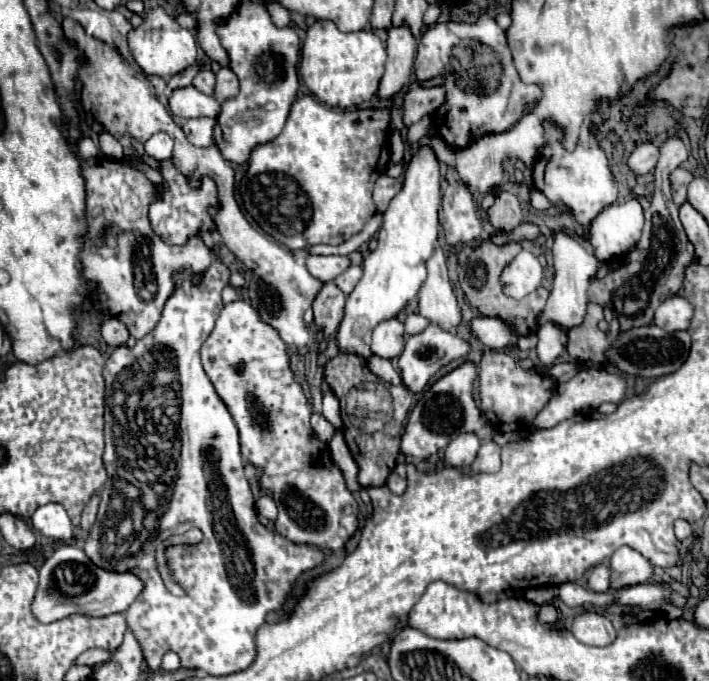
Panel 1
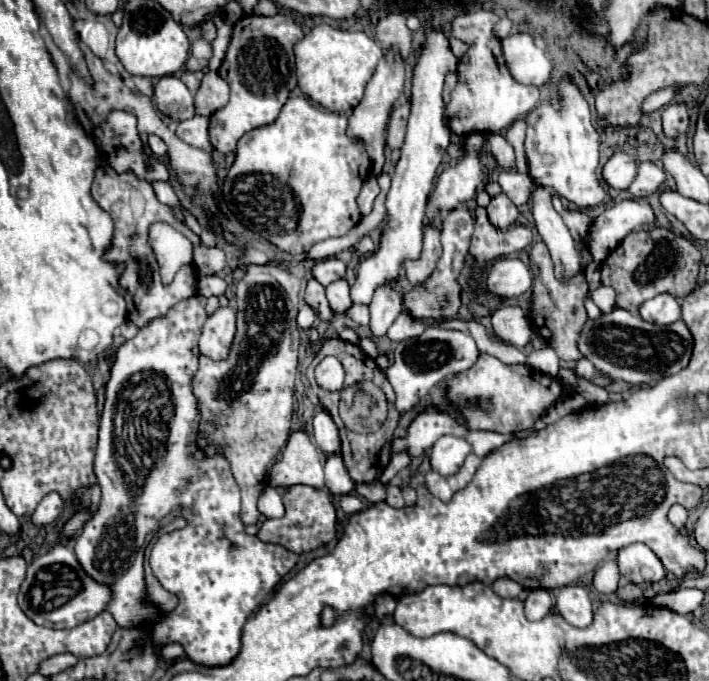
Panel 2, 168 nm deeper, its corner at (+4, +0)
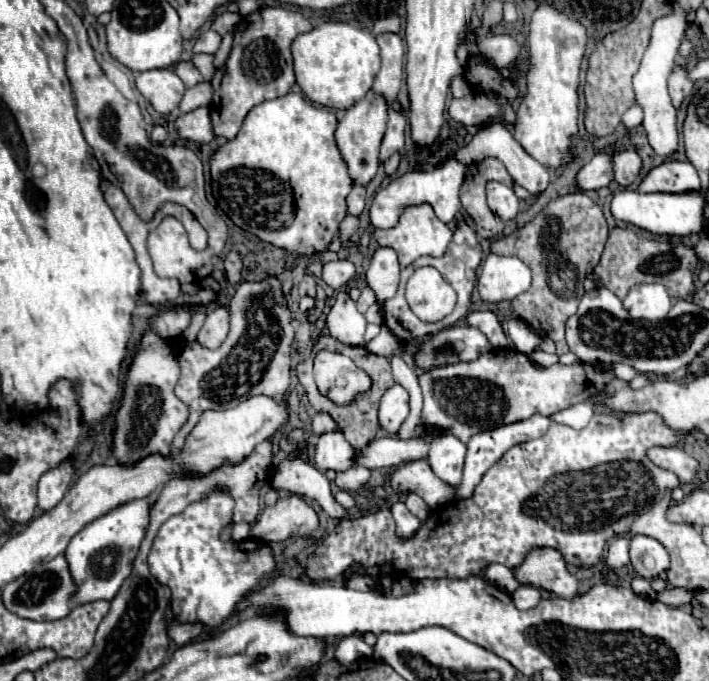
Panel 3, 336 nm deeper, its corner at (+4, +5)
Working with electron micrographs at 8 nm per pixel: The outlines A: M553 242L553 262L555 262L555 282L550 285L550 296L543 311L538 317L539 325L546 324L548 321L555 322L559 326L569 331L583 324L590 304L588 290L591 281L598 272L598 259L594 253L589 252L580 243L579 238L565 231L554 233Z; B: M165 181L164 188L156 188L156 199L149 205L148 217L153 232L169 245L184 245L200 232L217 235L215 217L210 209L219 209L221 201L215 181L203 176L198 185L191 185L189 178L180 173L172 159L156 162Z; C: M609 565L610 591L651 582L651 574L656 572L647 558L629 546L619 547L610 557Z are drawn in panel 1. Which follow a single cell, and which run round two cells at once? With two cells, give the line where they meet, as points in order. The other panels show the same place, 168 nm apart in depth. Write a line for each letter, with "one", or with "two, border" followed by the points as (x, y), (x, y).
A: one
B: one
C: one

